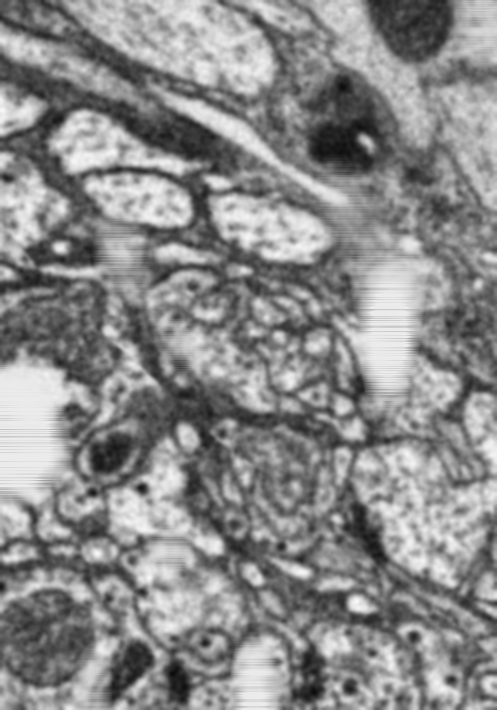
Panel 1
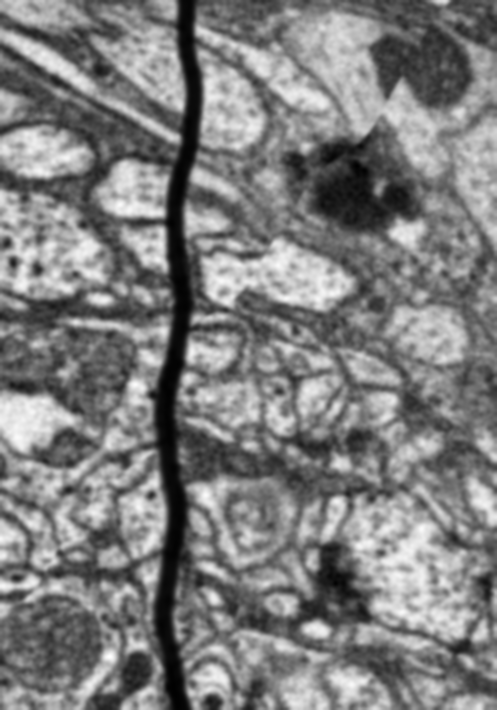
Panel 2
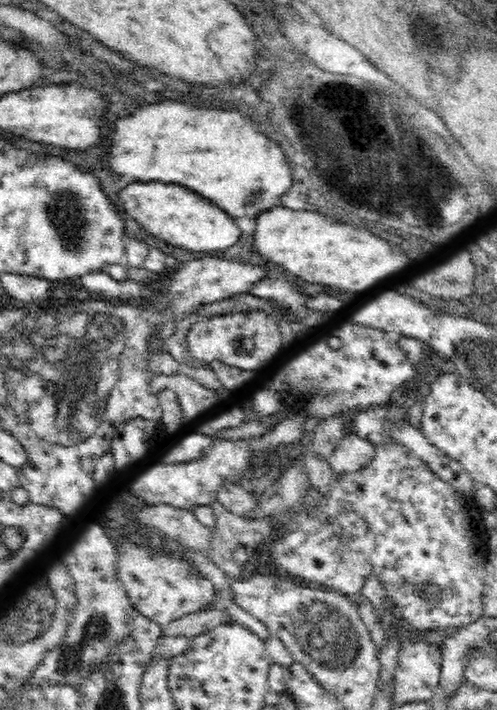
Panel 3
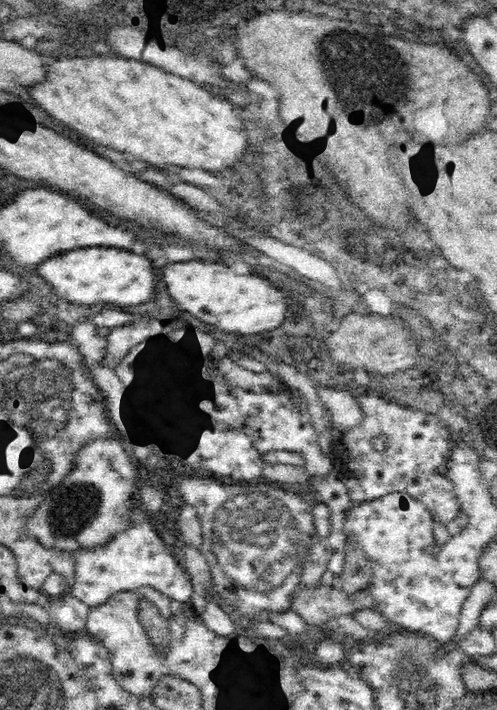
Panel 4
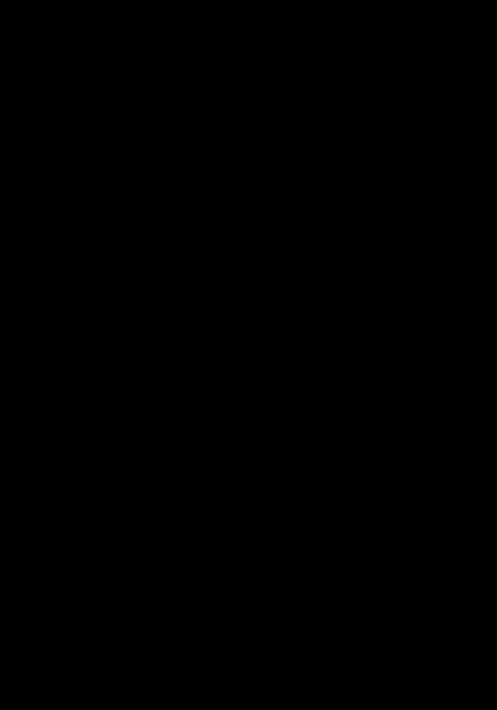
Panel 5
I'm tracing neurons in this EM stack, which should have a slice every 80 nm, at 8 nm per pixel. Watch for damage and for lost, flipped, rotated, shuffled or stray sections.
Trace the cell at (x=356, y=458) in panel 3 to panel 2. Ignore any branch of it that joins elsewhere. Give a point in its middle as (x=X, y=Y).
(x=336, y=505)

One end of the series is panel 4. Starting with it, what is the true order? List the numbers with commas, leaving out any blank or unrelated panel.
4, 1, 2, 3

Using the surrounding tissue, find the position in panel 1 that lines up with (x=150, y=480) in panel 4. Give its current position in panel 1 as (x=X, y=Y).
(x=190, y=427)

